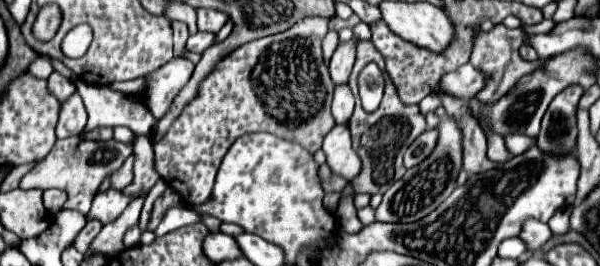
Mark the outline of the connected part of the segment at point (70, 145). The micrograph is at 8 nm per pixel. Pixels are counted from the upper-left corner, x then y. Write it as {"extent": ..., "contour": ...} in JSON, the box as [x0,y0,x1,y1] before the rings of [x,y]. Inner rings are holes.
{"extent":[21,137,133,215],"contour":[[[67,137],[67,139],[59,139],[55,143],[55,147],[49,151],[47,159],[43,159],[43,163],[37,163],[33,171],[29,171],[23,179],[21,179],[21,189],[25,189],[25,183],[53,183],[53,177],[67,177],[67,195],[69,199],[62,207],[63,209],[75,209],[83,211],[85,215],[91,209],[91,201],[95,197],[97,187],[101,185],[101,181],[115,173],[123,161],[133,153],[133,145],[127,143],[119,143],[115,139],[109,141],[87,141],[83,137]]]}

